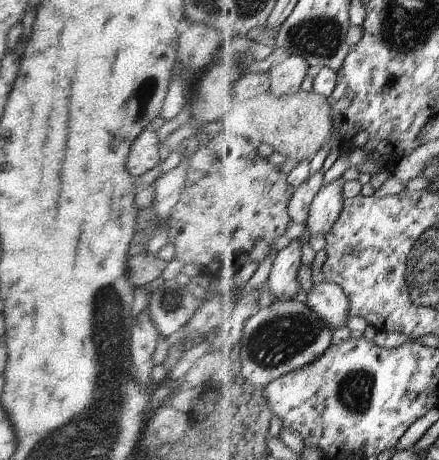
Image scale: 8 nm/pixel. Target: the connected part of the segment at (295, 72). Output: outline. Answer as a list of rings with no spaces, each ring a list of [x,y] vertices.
[[[291,55],[283,63],[270,69],[273,93],[280,95],[296,94],[302,91],[307,79],[310,63],[303,56]]]

